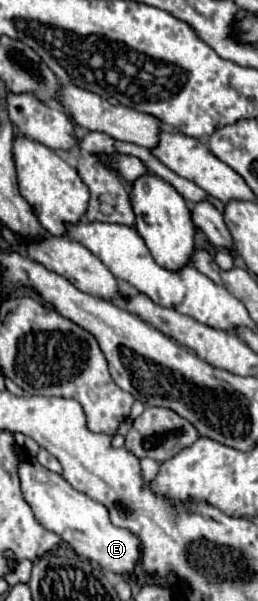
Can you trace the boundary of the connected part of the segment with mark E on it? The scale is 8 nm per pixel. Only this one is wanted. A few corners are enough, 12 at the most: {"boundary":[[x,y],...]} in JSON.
{"boundary":[[34,457],[18,463],[38,523],[112,573],[138,565],[138,537]]}

